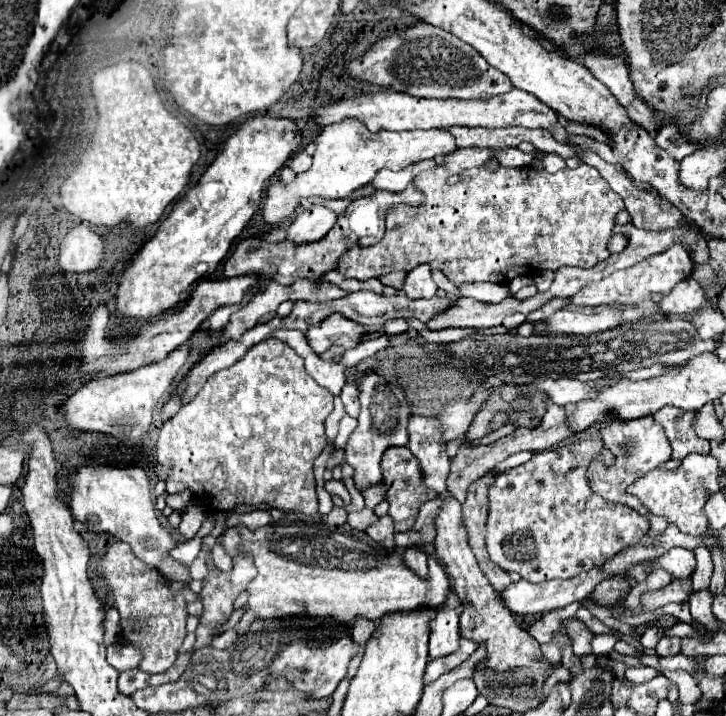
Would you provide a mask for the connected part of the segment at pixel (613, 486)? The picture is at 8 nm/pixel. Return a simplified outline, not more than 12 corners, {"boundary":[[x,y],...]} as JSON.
{"boundary":[[652,416],[602,422],[616,462],[592,462],[590,488],[650,516],[626,488],[670,460]]}

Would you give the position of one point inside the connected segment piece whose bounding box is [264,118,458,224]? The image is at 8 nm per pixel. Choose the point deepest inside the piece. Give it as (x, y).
(347, 157)

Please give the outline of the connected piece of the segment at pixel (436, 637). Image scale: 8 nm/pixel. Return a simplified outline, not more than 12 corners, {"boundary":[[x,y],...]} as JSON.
{"boundary":[[462,604],[430,620],[430,658],[458,650]]}

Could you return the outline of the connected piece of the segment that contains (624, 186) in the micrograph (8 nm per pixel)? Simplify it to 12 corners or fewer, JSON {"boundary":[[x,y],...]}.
{"boundary":[[592,152],[582,162],[598,168],[624,200],[636,228],[678,226],[684,216],[652,192],[632,186],[624,172]]}

